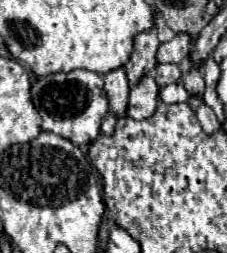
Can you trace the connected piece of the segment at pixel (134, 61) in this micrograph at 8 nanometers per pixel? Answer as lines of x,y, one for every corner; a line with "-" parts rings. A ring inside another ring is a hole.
156,27
150,31
138,33
134,37
134,51
124,65
124,71
128,75
130,85
136,85
144,75
150,75
152,69
156,67
156,51
160,47
160,41
156,37

